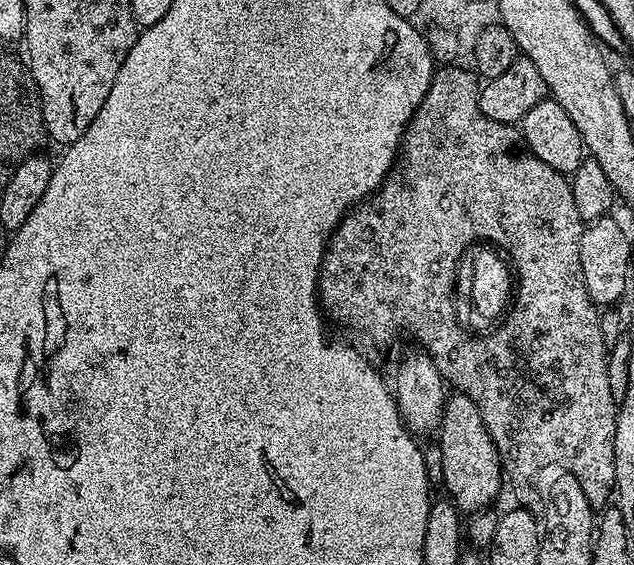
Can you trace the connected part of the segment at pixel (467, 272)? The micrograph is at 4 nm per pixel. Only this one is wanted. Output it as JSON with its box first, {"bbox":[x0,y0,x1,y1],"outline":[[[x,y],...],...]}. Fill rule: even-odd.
{"bbox":[449,237,521,328],"outline":[[[480,237],[475,244],[462,246],[461,256],[461,281],[453,281],[453,285],[449,286],[449,297],[465,297],[465,305],[461,305],[461,309],[453,305],[453,317],[457,317],[457,321],[465,321],[465,325],[491,325],[493,328],[509,325],[520,304],[521,283],[517,289],[517,285],[509,285],[507,279],[501,277],[501,259],[505,257],[505,251],[499,247],[499,241],[493,237]]]}

